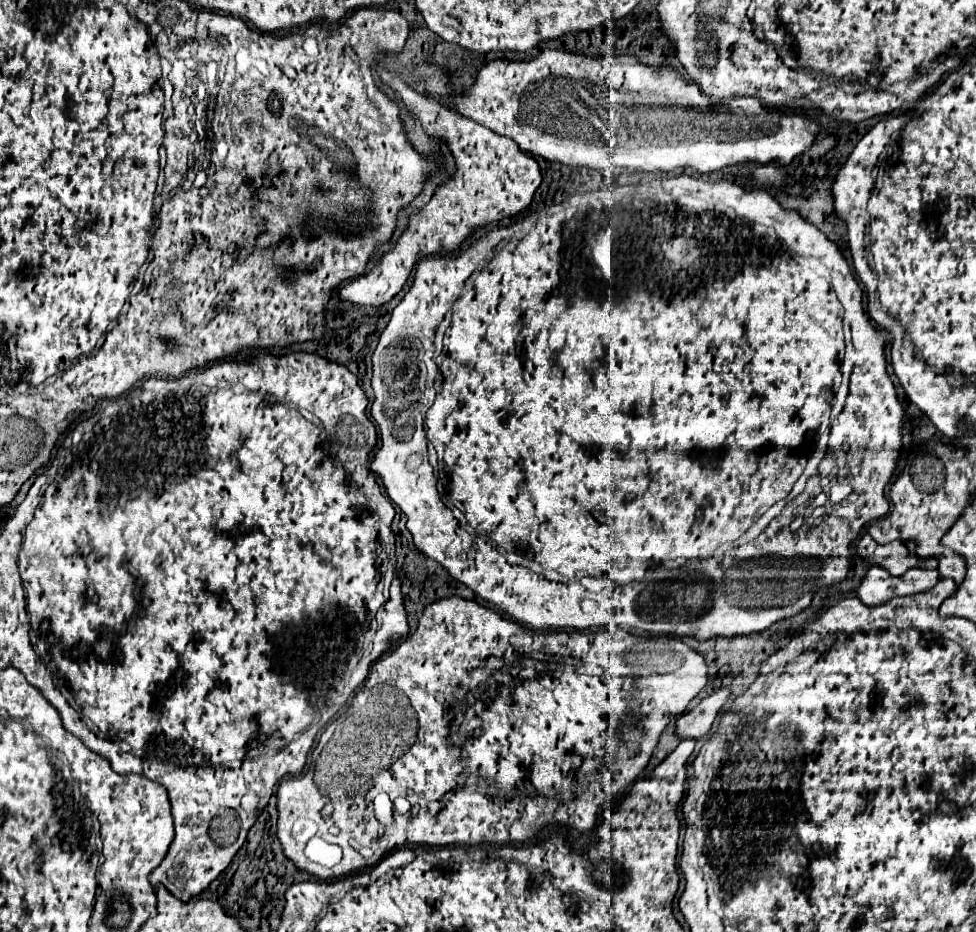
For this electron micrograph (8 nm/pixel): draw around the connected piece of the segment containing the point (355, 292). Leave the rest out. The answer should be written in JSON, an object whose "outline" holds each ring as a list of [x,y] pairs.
{"outline":[[[384,65],[378,67],[378,75],[382,81],[386,81],[392,89],[400,93],[402,101],[416,113],[418,121],[422,123],[428,135],[440,137],[448,143],[456,159],[456,173],[448,183],[444,183],[440,189],[434,191],[434,197],[418,215],[410,217],[408,229],[402,233],[396,247],[388,251],[374,269],[356,277],[354,281],[350,281],[340,289],[342,299],[352,301],[354,305],[374,305],[374,307],[390,301],[396,293],[402,291],[412,273],[412,267],[422,257],[438,257],[444,253],[454,253],[474,229],[516,215],[522,209],[526,209],[532,201],[534,191],[542,182],[541,169],[536,159],[522,153],[512,139],[500,137],[488,127],[482,127],[480,123],[462,117],[456,111],[444,109],[442,105],[418,95],[416,91],[408,89],[408,85],[400,77],[390,75],[384,69]]]}

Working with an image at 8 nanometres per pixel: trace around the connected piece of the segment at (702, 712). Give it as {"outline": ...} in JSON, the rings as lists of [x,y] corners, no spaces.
{"outline":[[[718,689],[710,697],[702,699],[692,711],[682,713],[676,721],[678,735],[682,739],[688,739],[688,737],[700,739],[700,737],[704,737],[712,729],[712,723],[714,723],[716,715],[720,713],[722,705],[728,701],[728,697],[730,697],[730,689]]]}

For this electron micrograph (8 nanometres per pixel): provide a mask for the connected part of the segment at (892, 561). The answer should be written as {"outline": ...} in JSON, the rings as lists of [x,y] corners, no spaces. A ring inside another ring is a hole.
{"outline":[[[862,535],[856,555],[864,557],[866,561],[880,565],[888,569],[892,575],[904,575],[908,569],[936,569],[934,559],[922,559],[916,555],[916,543],[914,541],[890,541],[888,545],[876,545],[872,537]]]}

